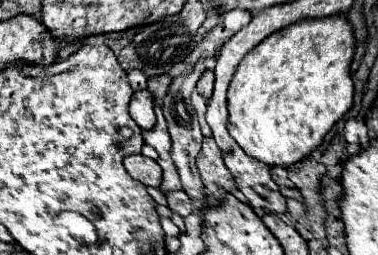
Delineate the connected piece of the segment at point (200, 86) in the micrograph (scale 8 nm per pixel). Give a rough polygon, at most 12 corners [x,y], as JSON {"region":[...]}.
{"region":[[205,70],[199,82],[197,92],[205,100],[213,94],[213,80],[211,70]]}

